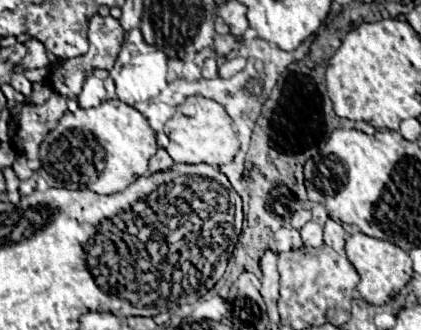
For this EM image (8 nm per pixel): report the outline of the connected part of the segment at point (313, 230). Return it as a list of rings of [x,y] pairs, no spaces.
[[[307,222],[303,228],[301,228],[301,238],[303,238],[303,244],[307,248],[311,246],[323,246],[323,228],[315,222]]]

